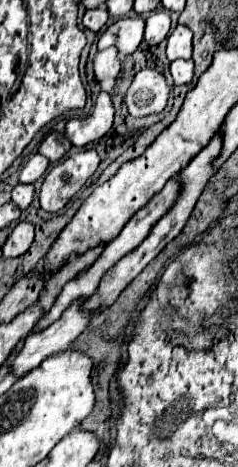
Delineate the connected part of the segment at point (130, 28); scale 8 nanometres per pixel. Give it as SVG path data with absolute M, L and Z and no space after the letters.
M124 17L114 21L98 39L98 49L116 45L122 55L130 55L138 49L144 39L144 19L142 17Z

